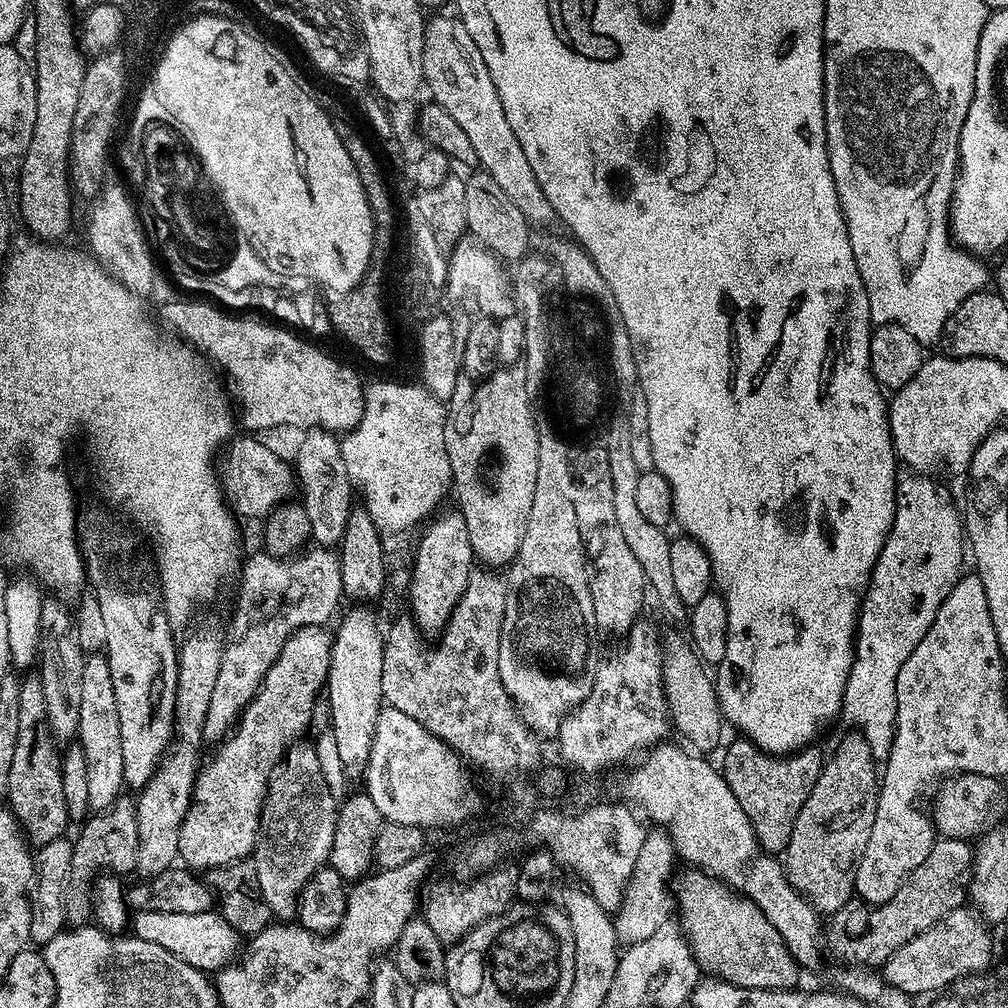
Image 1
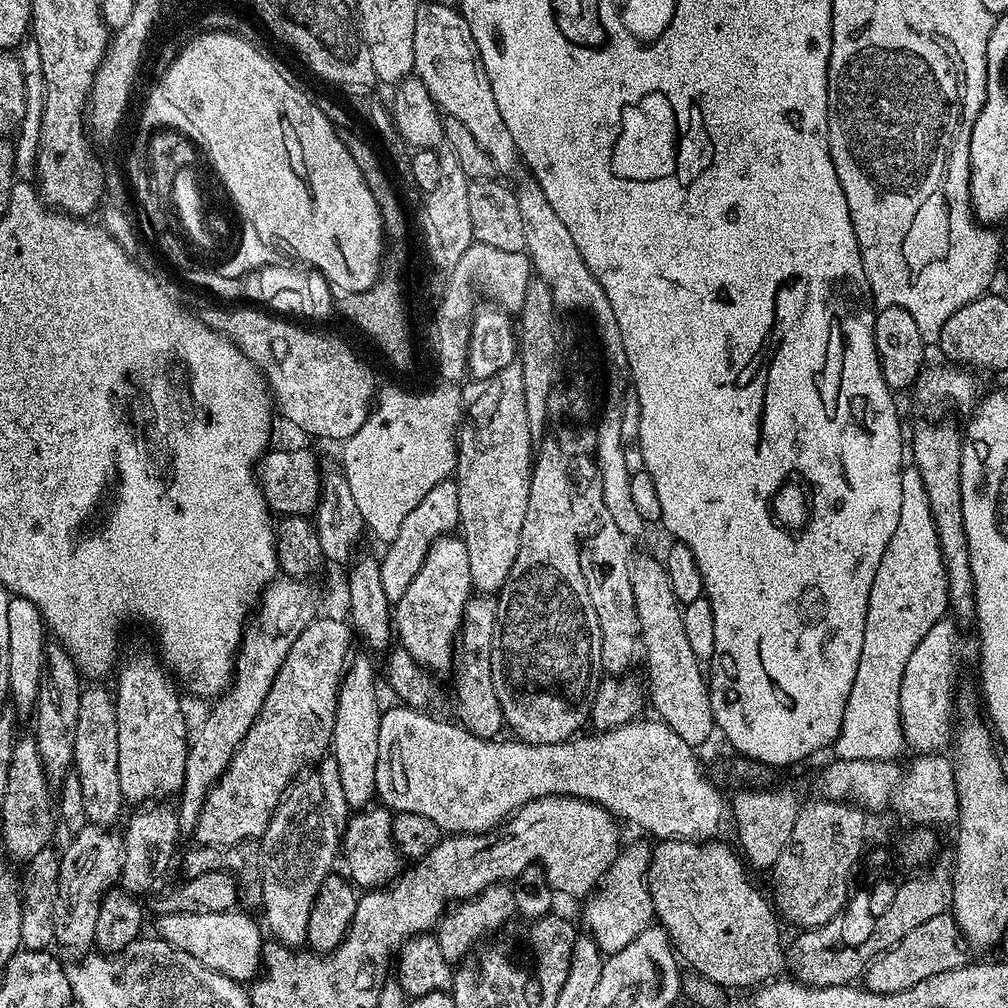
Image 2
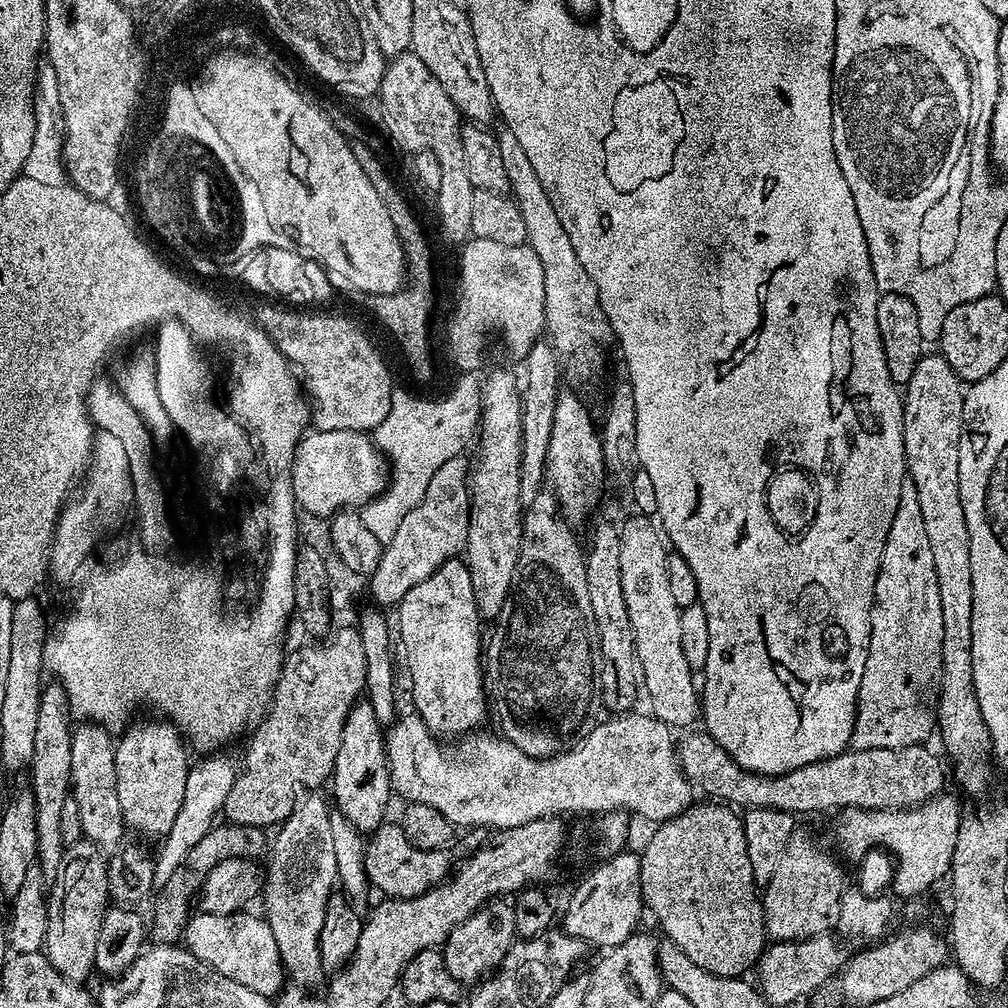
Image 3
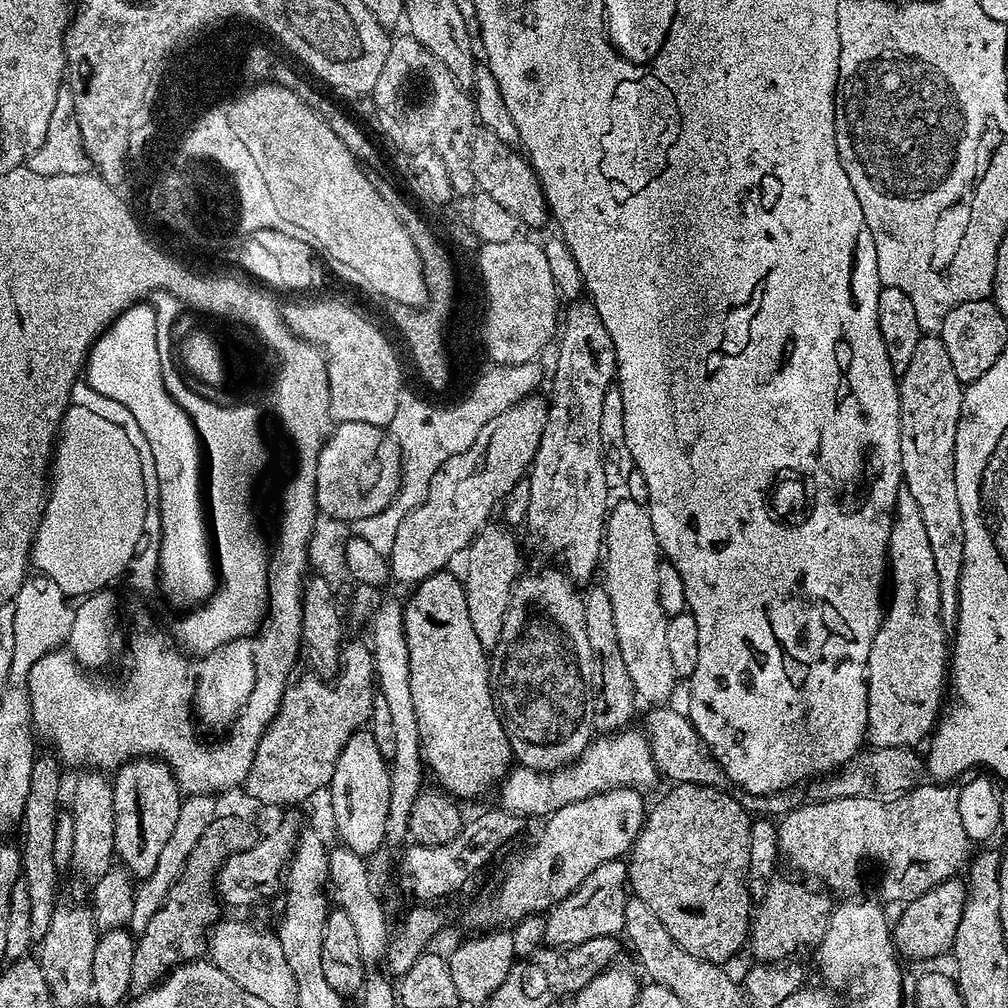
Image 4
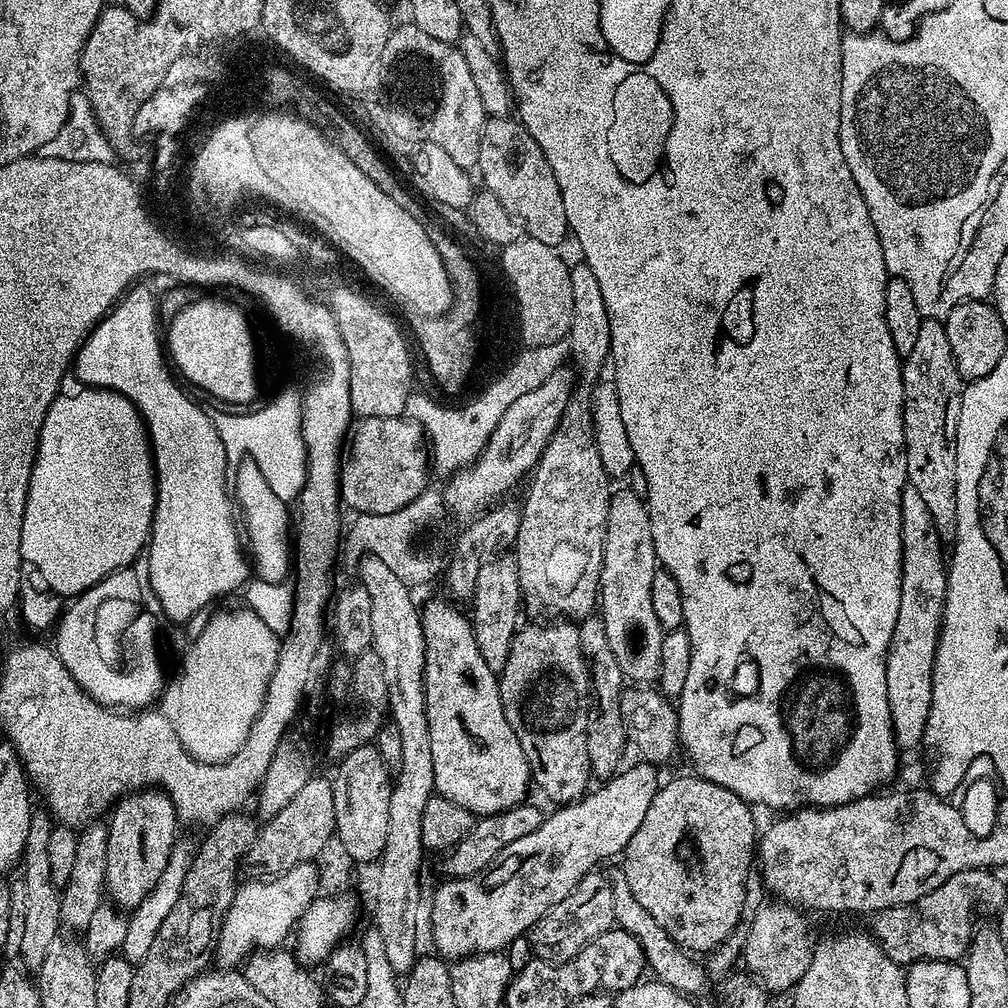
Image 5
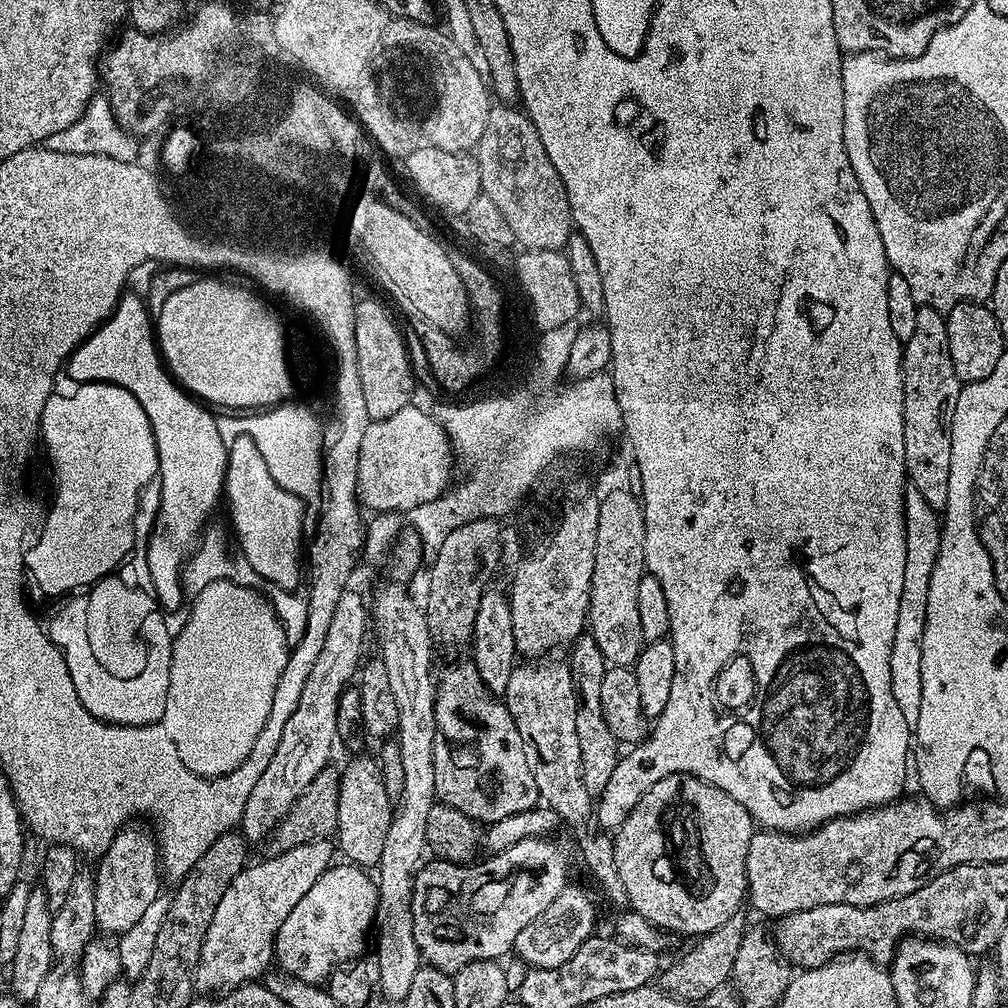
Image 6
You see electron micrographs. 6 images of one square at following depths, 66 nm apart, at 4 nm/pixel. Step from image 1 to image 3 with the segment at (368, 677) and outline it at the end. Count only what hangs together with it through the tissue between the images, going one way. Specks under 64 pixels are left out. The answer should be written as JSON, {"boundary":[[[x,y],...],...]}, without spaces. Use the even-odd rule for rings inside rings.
{"boundary":[[[357,702],[352,707],[342,730],[342,746],[330,777],[330,789],[336,799],[335,809],[346,814],[346,822],[361,834],[371,834],[385,823],[388,799],[393,799],[392,780],[388,776],[388,750],[386,732],[380,727],[374,710],[367,702]]]}

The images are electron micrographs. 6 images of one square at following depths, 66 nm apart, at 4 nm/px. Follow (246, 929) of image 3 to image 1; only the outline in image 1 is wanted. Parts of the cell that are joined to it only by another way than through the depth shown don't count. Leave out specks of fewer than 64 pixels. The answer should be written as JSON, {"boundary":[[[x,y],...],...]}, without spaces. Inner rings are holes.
{"boundary":[[[216,910],[202,914],[136,912],[131,917],[130,928],[139,940],[154,942],[154,946],[162,946],[162,950],[170,950],[170,954],[182,958],[182,962],[190,962],[190,966],[194,966],[205,974],[215,974],[225,964],[233,963],[242,944],[238,933],[228,925],[224,917]]]}

